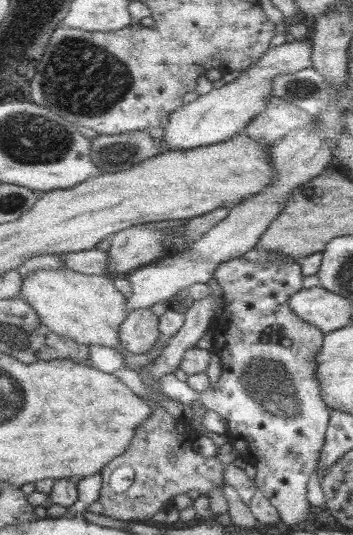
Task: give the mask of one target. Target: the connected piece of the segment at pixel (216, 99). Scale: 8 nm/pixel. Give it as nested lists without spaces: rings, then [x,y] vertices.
[[[311,40],[293,41],[282,45],[270,47],[255,63],[247,69],[242,70],[241,75],[235,80],[219,87],[213,88],[209,93],[200,95],[194,101],[184,103],[172,114],[169,114],[167,127],[163,127],[163,137],[166,151],[169,149],[188,150],[194,147],[213,145],[233,138],[236,134],[242,134],[247,124],[266,108],[266,99],[272,95],[272,79],[282,73],[293,73],[312,66],[311,61],[312,45]]]

